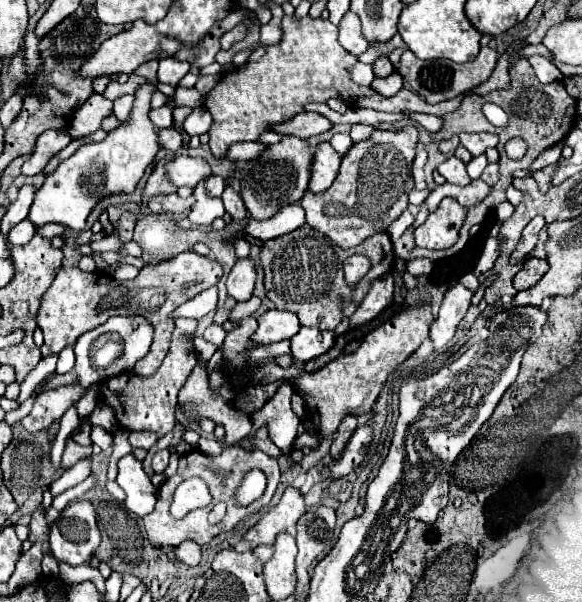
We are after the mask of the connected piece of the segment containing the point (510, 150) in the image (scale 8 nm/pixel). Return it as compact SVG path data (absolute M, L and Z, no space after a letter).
M511 139L509 143L507 143L507 155L511 157L511 159L521 159L523 157L523 153L525 153L525 141L523 139Z

